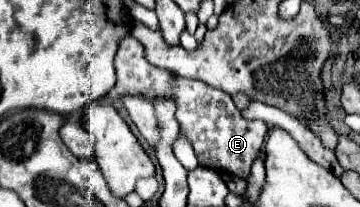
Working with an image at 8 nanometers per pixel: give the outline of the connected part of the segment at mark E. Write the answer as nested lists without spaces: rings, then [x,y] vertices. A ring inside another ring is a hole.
[[[131,35],[125,37],[125,41],[121,41],[121,49],[117,51],[115,63],[117,63],[117,71],[115,71],[117,83],[107,93],[107,99],[121,101],[125,95],[143,95],[149,101],[153,101],[155,97],[173,97],[177,105],[175,117],[179,121],[181,135],[187,137],[187,141],[193,145],[199,163],[215,171],[219,169],[219,171],[233,173],[241,179],[249,177],[251,165],[255,159],[259,159],[261,145],[268,134],[266,123],[241,117],[233,101],[227,99],[225,93],[221,93],[221,89],[213,89],[203,81],[185,79],[179,75],[175,77],[169,69],[151,65],[145,59],[143,45]]]

